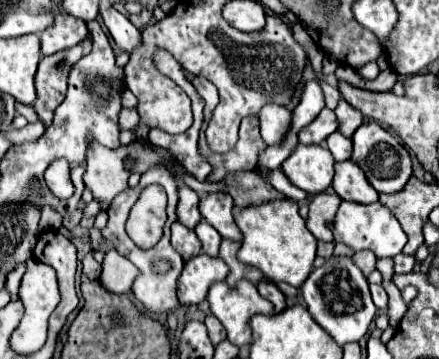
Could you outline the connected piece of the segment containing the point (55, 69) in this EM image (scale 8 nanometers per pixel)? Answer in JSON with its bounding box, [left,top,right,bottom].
[34,38,90,126]

